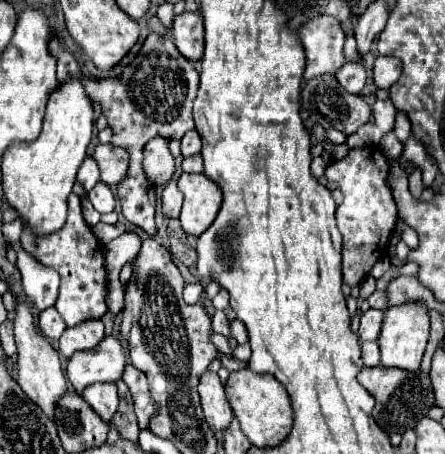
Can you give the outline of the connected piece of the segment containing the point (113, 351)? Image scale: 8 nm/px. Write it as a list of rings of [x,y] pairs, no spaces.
[[[106,336],[93,353],[75,353],[67,365],[67,377],[77,393],[99,381],[119,381],[126,365],[126,351],[121,341]]]

